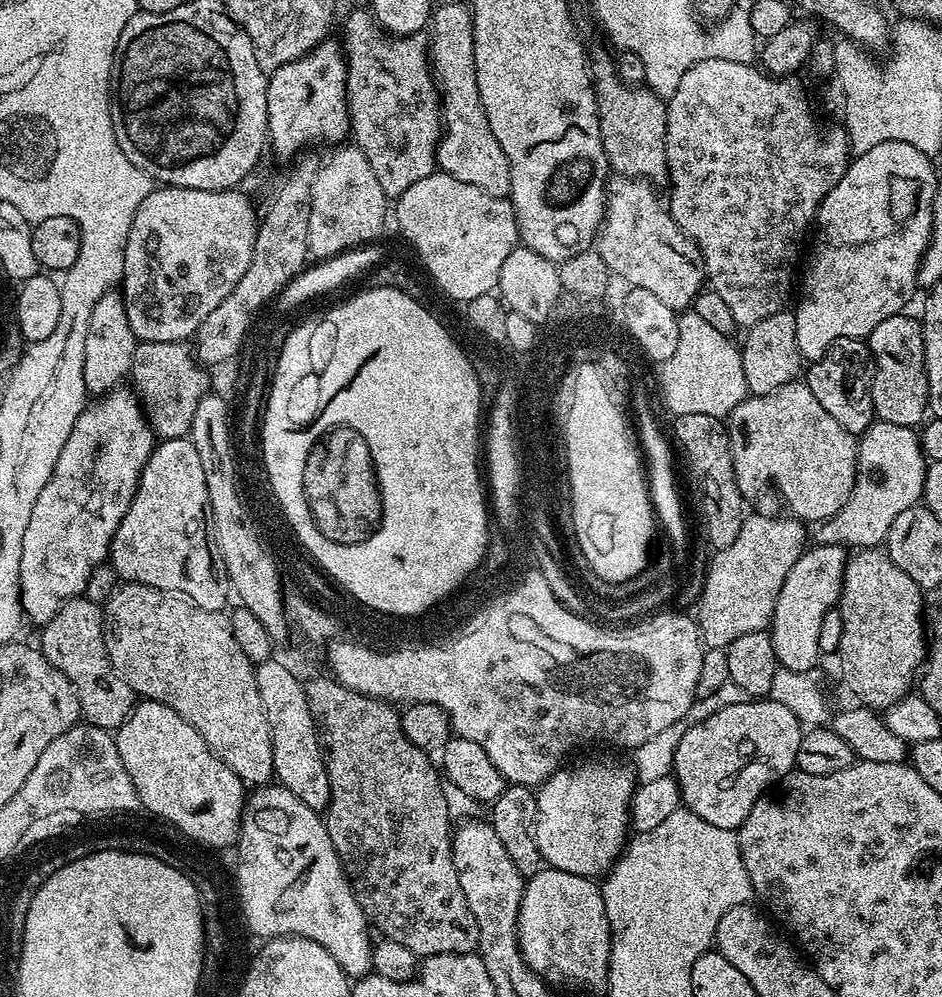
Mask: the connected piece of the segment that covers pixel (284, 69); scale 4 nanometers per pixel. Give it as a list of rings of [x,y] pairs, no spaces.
[[[326,38],[316,48],[311,48],[311,50],[309,50],[309,52],[307,52],[307,54],[304,55],[302,58],[298,58],[294,62],[290,62],[286,66],[282,66],[278,70],[274,70],[272,73],[270,73],[270,75],[268,76],[268,89],[266,90],[266,110],[268,111],[268,139],[270,141],[270,148],[271,148],[271,151],[273,148],[273,150],[276,151],[277,154],[280,156],[288,156],[288,158],[292,158],[292,157],[295,157],[296,154],[300,152],[301,149],[307,149],[309,146],[321,146],[320,144],[333,143],[332,145],[335,145],[337,142],[340,142],[340,141],[335,142],[335,140],[340,140],[343,138],[343,136],[347,137],[350,132],[350,117],[348,114],[348,61],[344,55],[343,47],[341,47],[341,45],[337,43],[337,41],[335,44],[335,42],[332,41],[332,38]]]

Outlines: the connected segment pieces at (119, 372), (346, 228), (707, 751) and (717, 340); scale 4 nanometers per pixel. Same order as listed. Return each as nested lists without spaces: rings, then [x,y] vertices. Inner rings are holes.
[[[113,290],[97,297],[90,326],[86,326],[86,354],[82,358],[82,376],[89,397],[105,396],[129,379],[137,343],[134,330],[130,330],[130,318],[126,318],[123,291]]]
[[[355,146],[339,148],[329,160],[327,157],[312,186],[307,237],[309,253],[316,258],[337,256],[350,248],[373,243],[376,235],[384,232],[384,220],[390,215],[389,197],[382,194],[382,186],[378,186],[366,154]]]
[[[756,698],[747,704],[728,706],[705,721],[690,726],[674,752],[671,769],[680,786],[683,807],[714,826],[738,830],[746,822],[746,814],[754,810],[754,802],[758,802],[760,796],[765,795],[769,789],[780,783],[782,777],[796,768],[801,735],[802,725],[799,718],[769,698]]]
[[[693,310],[678,316],[678,347],[666,358],[663,387],[658,391],[673,417],[682,414],[710,414],[727,417],[728,413],[749,396],[746,374],[742,370],[740,350],[732,336],[714,330]]]

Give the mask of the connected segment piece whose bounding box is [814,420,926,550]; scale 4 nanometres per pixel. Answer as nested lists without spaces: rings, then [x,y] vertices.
[[[876,420],[862,433],[856,445],[854,490],[850,498],[846,498],[846,506],[817,527],[820,529],[816,532],[815,543],[842,544],[852,550],[883,545],[894,518],[898,518],[902,510],[921,503],[925,471],[926,457],[920,448],[917,429]]]

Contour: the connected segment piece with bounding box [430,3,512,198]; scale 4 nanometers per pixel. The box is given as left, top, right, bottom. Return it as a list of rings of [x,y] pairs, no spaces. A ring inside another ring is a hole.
[[[467,3],[437,7],[430,17],[430,63],[436,83],[442,93],[443,128],[436,148],[439,171],[470,182],[494,198],[511,197],[510,162],[506,150],[494,138],[490,122],[480,105],[480,91],[476,81],[476,63],[472,45],[472,14]]]

